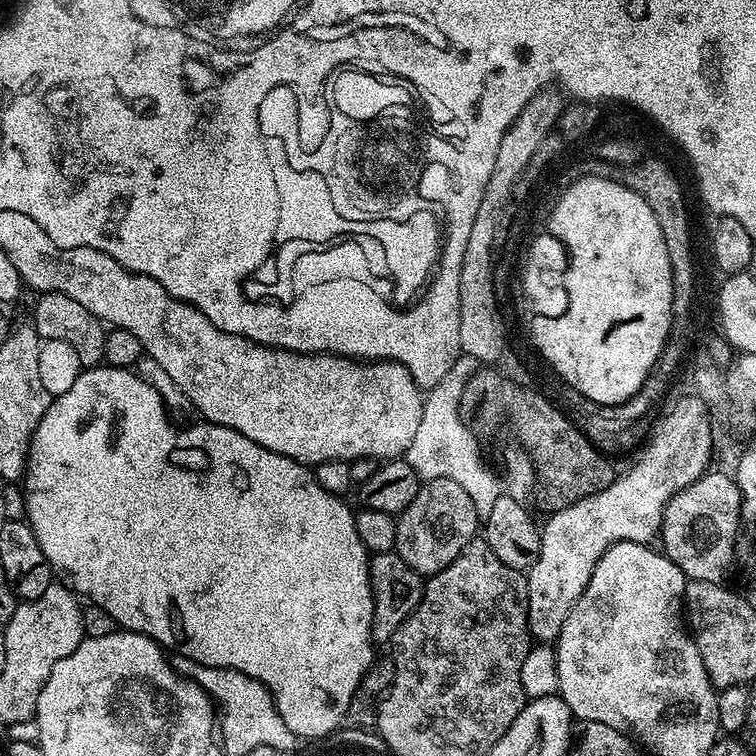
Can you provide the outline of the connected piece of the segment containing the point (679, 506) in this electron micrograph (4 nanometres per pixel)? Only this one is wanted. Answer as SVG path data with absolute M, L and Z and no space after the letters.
M709 470L704 473L703 476L699 476L695 482L690 486L686 486L686 490L682 490L674 496L666 506L664 511L664 521L660 524L660 534L658 537L659 543L664 543L662 545L662 551L665 556L669 556L671 560L683 570L685 577L688 580L701 580L702 582L720 582L725 578L724 575L728 572L728 567L731 569L733 567L734 561L736 559L736 538L741 535L742 529L740 526L740 487L737 486L735 479L731 475L728 476L724 472L715 472L715 470Z

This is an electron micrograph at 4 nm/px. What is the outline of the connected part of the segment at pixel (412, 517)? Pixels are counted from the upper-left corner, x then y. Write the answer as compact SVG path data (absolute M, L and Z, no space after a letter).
M427 480L410 506L397 517L394 550L411 569L427 578L445 569L477 537L479 528L480 517L474 502L458 482Z

